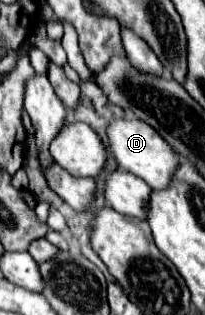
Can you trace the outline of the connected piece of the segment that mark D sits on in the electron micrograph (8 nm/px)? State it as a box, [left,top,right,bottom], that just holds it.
[107,119,179,189]

